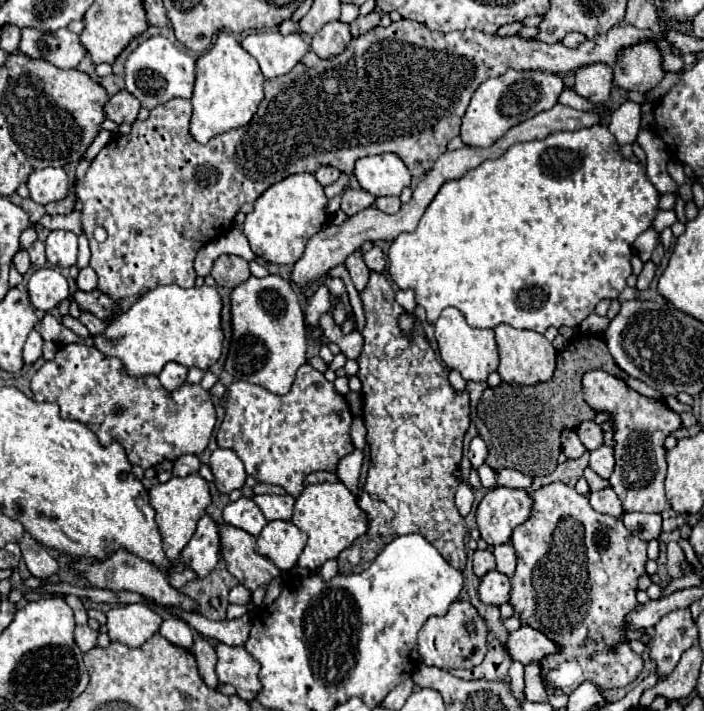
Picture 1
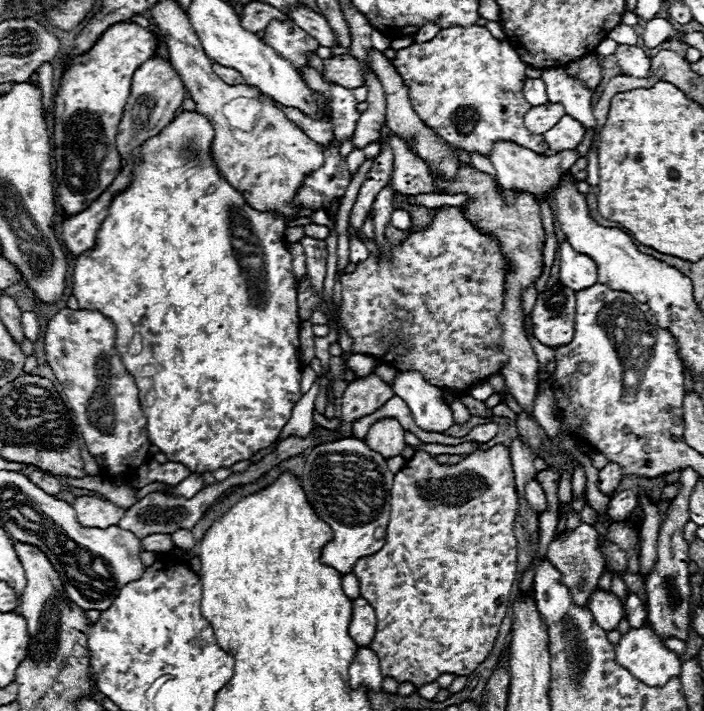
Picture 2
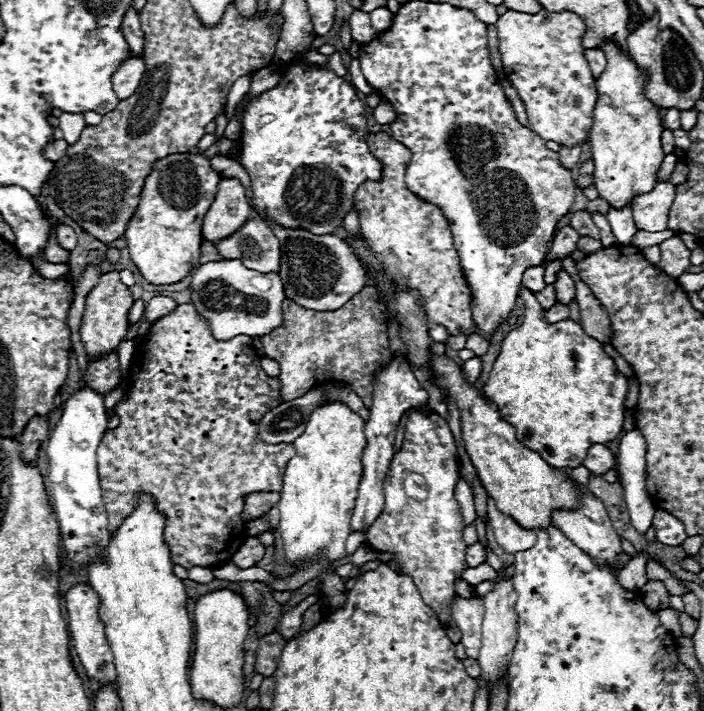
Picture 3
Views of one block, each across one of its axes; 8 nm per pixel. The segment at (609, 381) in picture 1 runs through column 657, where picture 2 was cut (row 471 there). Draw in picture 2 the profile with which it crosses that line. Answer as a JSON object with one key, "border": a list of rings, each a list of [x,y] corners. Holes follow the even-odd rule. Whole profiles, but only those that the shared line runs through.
{"border":[[[498,444],[490,450],[474,450],[472,454],[464,456],[458,464],[452,464],[452,466],[438,464],[432,454],[418,450],[404,464],[404,468],[394,476],[394,486],[390,490],[388,540],[380,552],[374,552],[372,556],[364,556],[364,560],[358,560],[356,568],[354,568],[354,576],[358,578],[362,598],[366,598],[372,604],[372,608],[376,610],[378,626],[376,626],[376,634],[374,634],[370,648],[380,658],[380,670],[384,676],[390,676],[398,682],[412,682],[416,688],[420,688],[428,682],[434,682],[444,672],[450,672],[456,676],[458,674],[470,676],[478,668],[478,664],[486,660],[486,656],[490,654],[494,640],[498,636],[498,628],[502,624],[502,618],[506,614],[508,596],[510,596],[510,588],[512,588],[514,574],[516,574],[516,556],[518,556],[516,546],[518,546],[518,542],[514,536],[514,522],[516,522],[518,508],[520,506],[518,506],[516,488],[514,488],[514,472],[512,472],[512,464],[510,464],[510,454],[508,454],[508,448],[502,444]]]}

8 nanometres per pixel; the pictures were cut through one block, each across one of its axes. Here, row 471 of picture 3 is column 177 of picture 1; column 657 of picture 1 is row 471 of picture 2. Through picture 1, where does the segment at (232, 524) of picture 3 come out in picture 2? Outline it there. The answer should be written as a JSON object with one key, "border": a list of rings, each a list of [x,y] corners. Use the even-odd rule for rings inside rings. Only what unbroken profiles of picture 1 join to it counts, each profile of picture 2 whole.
{"border":[[[36,470],[36,472],[32,472],[28,478],[30,478],[32,484],[36,484],[38,488],[42,488],[44,492],[48,492],[48,494],[52,494],[52,496],[60,492],[60,482],[58,482],[58,478],[54,478],[54,476],[50,476],[50,474],[44,474],[44,472]]]}

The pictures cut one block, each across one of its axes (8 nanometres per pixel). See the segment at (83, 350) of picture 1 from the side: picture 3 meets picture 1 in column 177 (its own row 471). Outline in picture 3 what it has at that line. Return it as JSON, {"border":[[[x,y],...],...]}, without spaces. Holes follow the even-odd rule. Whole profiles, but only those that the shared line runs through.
{"border":[[[412,412],[408,422],[406,422],[406,434],[404,434],[404,442],[400,446],[400,450],[394,454],[392,462],[390,462],[390,470],[384,482],[384,510],[378,516],[376,524],[372,524],[372,528],[366,534],[366,542],[380,550],[380,552],[388,552],[392,554],[392,562],[398,562],[398,574],[400,576],[412,576],[412,580],[416,582],[418,590],[422,592],[424,602],[436,612],[436,618],[440,622],[440,626],[444,628],[446,636],[458,644],[460,642],[460,628],[456,626],[456,622],[452,620],[452,602],[458,596],[454,590],[456,580],[462,578],[462,572],[468,568],[464,556],[466,556],[466,542],[462,540],[464,534],[464,524],[462,524],[462,514],[460,514],[460,504],[454,498],[454,490],[456,490],[456,482],[458,482],[458,448],[456,448],[456,440],[448,428],[448,422],[442,420],[436,412]],[[408,474],[422,474],[426,484],[428,484],[428,498],[426,500],[414,500],[410,496],[406,496],[404,492],[404,478]]]}

